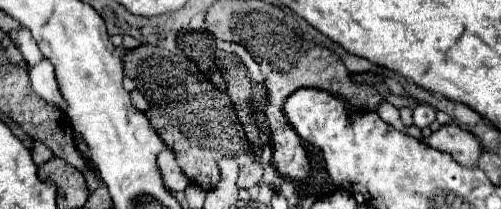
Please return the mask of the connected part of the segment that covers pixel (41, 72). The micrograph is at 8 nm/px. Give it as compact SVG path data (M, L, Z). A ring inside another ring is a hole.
M43 58L39 64L31 66L29 68L29 80L31 80L31 86L33 90L43 98L47 100L49 104L65 110L65 100L57 88L57 80L55 80L55 74L53 74L53 66L49 64L47 58Z

